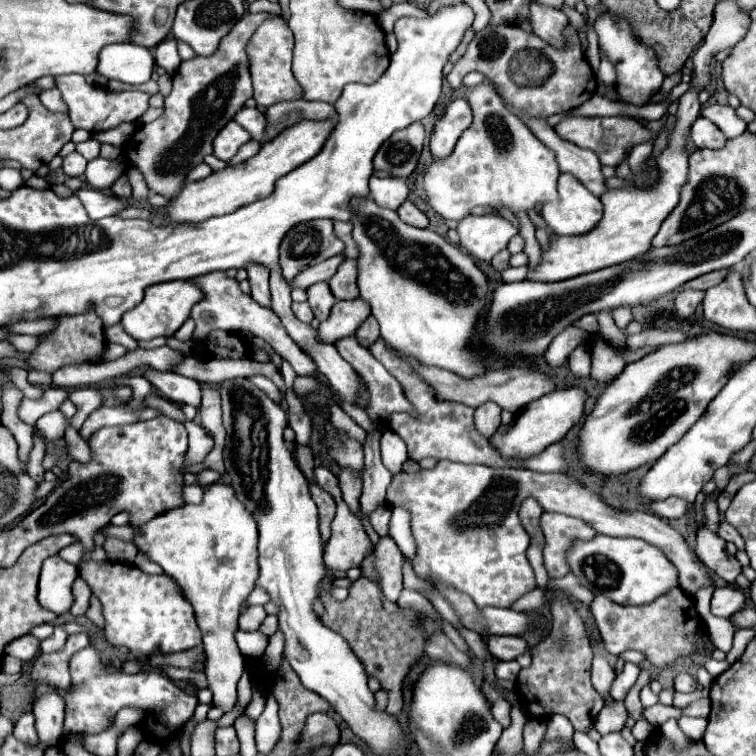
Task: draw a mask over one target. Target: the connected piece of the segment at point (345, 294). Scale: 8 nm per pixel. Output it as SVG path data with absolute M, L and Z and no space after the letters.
M344 260L344 264L338 268L338 272L330 278L330 290L336 296L336 300L354 300L358 298L358 268L356 260Z

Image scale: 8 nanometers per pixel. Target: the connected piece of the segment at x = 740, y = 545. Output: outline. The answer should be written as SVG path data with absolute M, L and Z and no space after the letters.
M720 522L718 534L720 534L726 542L734 542L738 550L744 550L744 540L742 540L742 536L740 536L740 534L736 532L736 528L732 528L728 522Z

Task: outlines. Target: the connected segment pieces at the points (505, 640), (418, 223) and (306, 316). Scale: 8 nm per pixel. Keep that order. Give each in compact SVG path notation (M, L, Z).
M490 636L488 650L498 660L516 660L520 654L528 652L528 642L520 636Z
M406 200L400 208L398 208L398 216L410 224L410 226L416 226L416 228L426 228L428 226L428 218L426 214L422 214L410 200Z
M294 302L294 304L292 304L292 312L294 312L294 316L296 316L300 322L312 322L312 318L314 318L308 302Z

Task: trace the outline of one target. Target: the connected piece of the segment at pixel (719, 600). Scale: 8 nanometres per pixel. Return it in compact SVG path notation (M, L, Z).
M722 586L714 590L712 596L712 614L730 618L744 606L744 592L734 586Z

